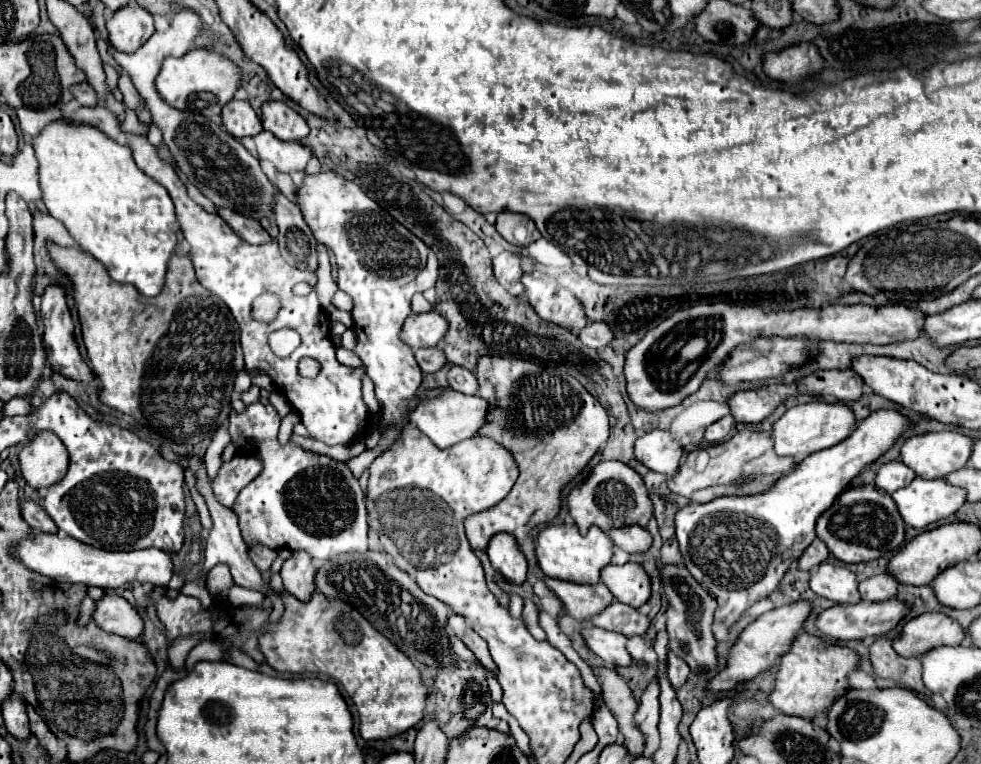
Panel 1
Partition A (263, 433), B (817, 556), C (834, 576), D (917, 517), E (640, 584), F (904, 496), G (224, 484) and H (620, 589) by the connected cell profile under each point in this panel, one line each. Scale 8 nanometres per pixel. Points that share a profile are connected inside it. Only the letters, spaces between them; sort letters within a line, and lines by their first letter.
A
B
C
D F
E H
G

